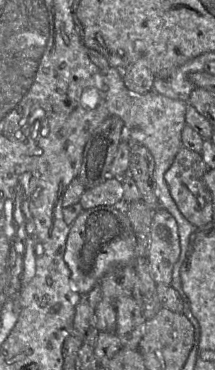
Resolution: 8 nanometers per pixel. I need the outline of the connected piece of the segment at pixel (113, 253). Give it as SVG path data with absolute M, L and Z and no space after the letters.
M100 206L84 210L70 226L64 252L74 290L85 295L97 287L112 268L132 264L135 249L136 237L123 206Z

